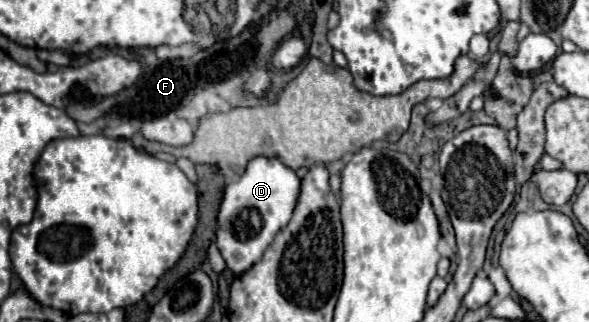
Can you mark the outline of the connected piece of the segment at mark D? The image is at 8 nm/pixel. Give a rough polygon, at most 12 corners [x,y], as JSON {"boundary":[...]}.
{"boundary":[[252,157],[226,185],[216,245],[230,271],[260,261],[292,219],[298,175]]}

